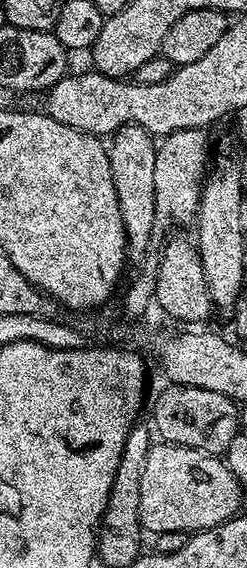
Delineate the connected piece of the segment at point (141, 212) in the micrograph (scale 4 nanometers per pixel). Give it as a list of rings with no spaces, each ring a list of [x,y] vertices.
[[[125,123],[114,132],[112,142],[108,147],[112,185],[116,185],[116,201],[120,201],[126,245],[131,256],[142,255],[149,249],[150,237],[156,232],[156,139],[139,123]]]

